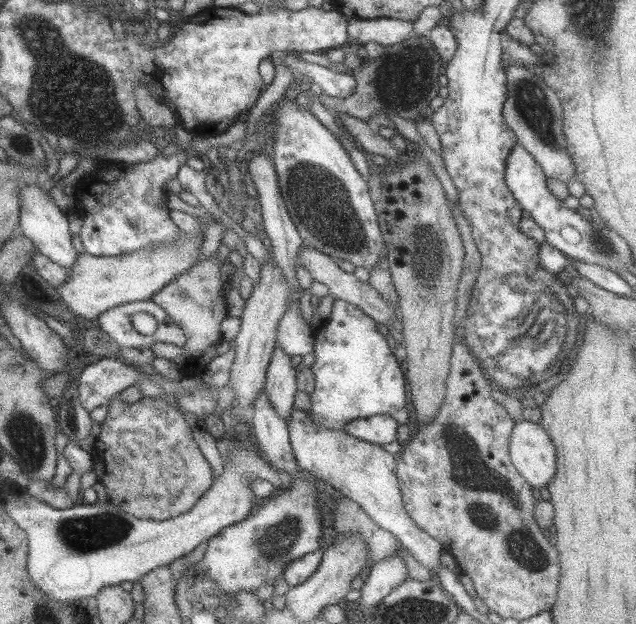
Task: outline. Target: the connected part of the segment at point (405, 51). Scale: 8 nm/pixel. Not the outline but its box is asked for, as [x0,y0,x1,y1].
[294,35,445,122]

